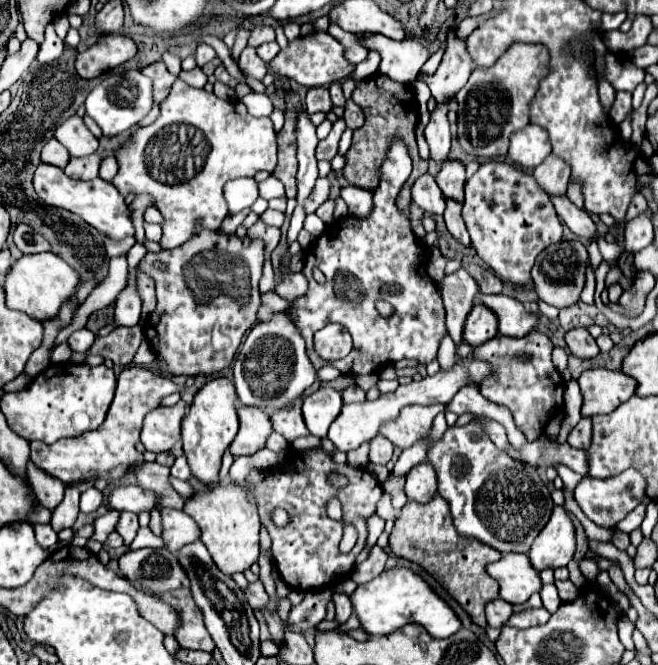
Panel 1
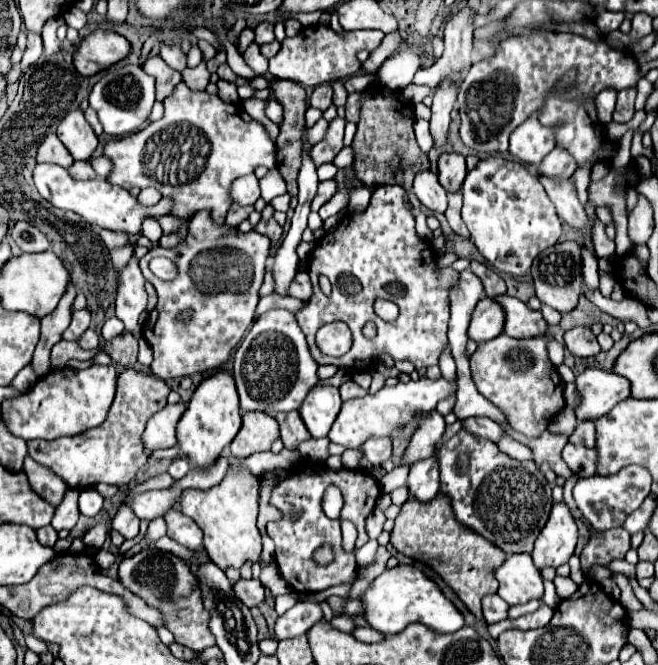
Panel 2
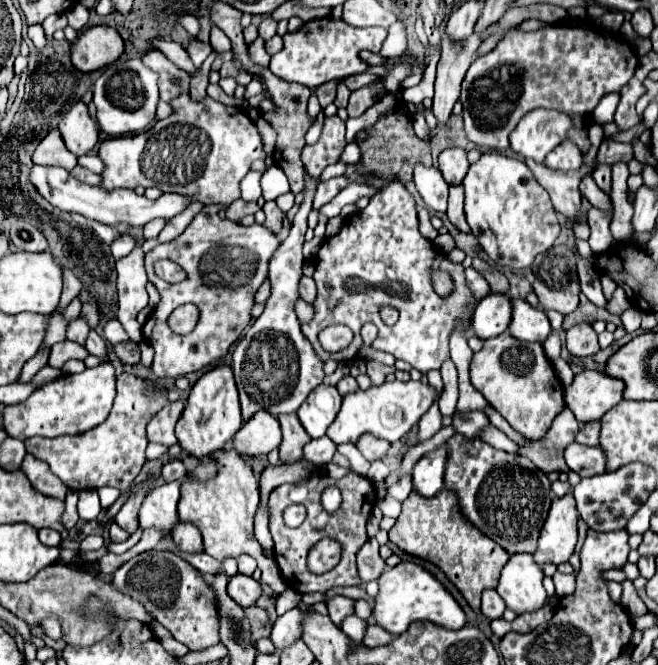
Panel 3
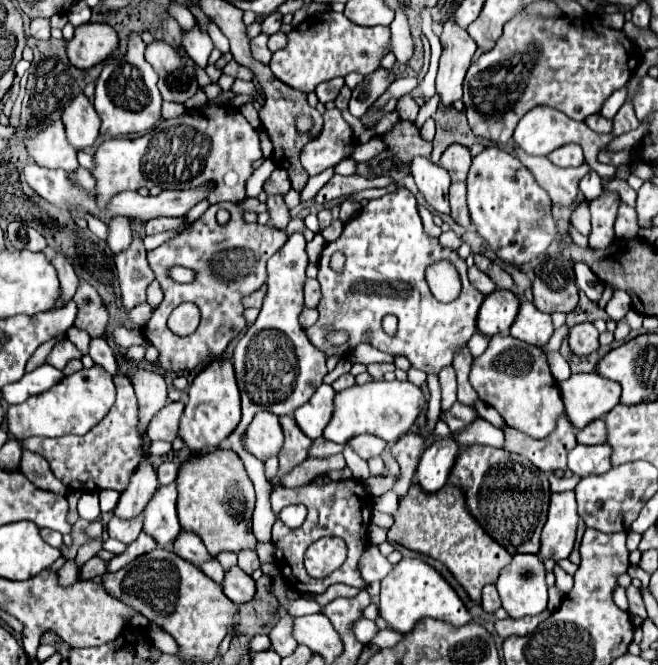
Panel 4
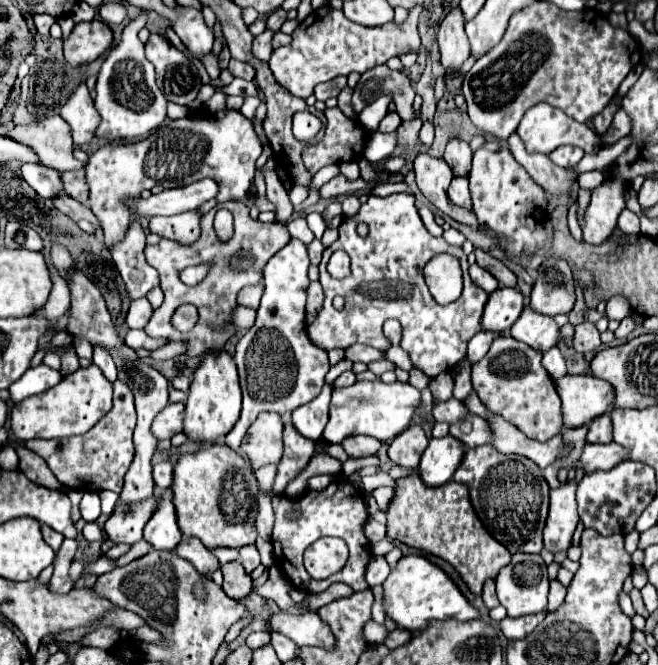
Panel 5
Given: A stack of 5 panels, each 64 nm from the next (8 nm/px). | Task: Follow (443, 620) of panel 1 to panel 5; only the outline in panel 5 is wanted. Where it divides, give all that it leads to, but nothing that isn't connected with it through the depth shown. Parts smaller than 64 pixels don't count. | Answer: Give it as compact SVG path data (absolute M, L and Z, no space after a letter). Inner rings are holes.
M404 556L392 568L390 576L384 580L384 610L386 616L396 622L398 628L408 632L418 632L426 628L430 620L458 620L468 622L478 618L478 610L470 606L470 602L462 596L462 592L454 586L454 582L424 556Z

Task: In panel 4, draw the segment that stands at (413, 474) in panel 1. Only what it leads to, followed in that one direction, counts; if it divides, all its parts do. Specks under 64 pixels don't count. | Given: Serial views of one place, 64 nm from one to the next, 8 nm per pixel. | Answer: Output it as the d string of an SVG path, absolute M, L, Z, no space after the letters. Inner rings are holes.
M442 438L424 450L416 468L416 482L424 492L436 492L448 482L450 468L458 454L454 438Z

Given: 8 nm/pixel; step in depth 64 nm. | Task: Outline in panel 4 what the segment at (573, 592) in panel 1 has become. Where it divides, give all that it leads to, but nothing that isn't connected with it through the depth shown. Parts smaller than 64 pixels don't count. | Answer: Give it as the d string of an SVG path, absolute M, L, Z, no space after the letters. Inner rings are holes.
M556 566L556 568L554 568L554 576L556 576L556 586L558 586L558 590L560 590L560 592L564 592L564 594L568 594L568 592L572 590L572 586L574 586L572 576L570 576L570 574L566 574L560 566Z

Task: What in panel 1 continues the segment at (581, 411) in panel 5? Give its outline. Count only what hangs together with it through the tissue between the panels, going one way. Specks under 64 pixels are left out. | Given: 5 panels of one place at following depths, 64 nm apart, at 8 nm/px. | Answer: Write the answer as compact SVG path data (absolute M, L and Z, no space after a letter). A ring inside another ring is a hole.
M590 368L580 374L578 384L584 396L582 416L610 414L636 394L636 380L620 370Z

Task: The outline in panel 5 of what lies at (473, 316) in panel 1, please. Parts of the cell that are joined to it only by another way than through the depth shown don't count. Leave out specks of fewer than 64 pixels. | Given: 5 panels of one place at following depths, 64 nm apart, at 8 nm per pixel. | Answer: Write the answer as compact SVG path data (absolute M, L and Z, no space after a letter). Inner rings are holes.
M496 288L482 314L482 328L488 332L508 332L522 312L522 294L514 288Z

